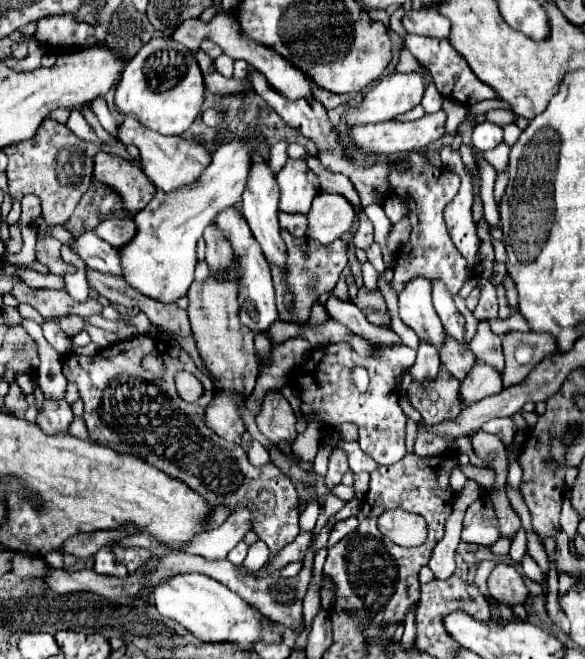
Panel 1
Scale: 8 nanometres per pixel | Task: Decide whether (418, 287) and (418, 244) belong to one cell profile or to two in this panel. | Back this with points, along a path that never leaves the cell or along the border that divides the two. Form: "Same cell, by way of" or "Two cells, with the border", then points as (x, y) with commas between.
Two cells, with the border (398, 293), (398, 291), (401, 291), (405, 287), (405, 284), (409, 280), (412, 280), (416, 277), (427, 278), (427, 280), (430, 280), (432, 283)

